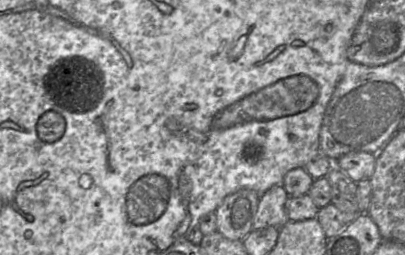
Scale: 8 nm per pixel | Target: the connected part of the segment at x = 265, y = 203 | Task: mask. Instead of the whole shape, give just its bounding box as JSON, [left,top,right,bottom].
[253,185,289,229]

